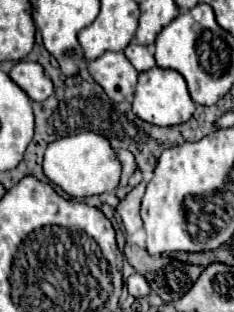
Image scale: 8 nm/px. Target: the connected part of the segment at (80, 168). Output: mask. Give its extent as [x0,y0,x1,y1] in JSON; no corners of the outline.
[44,133,120,197]

